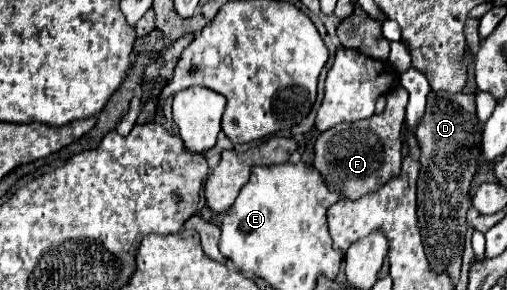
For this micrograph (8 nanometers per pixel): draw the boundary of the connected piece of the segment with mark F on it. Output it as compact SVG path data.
M394 87L386 95L386 109L374 113L368 119L354 123L340 123L316 139L316 157L314 167L324 175L328 185L334 191L340 191L342 197L360 199L362 195L380 189L386 181L400 173L402 167L402 117L406 111L406 89Z

